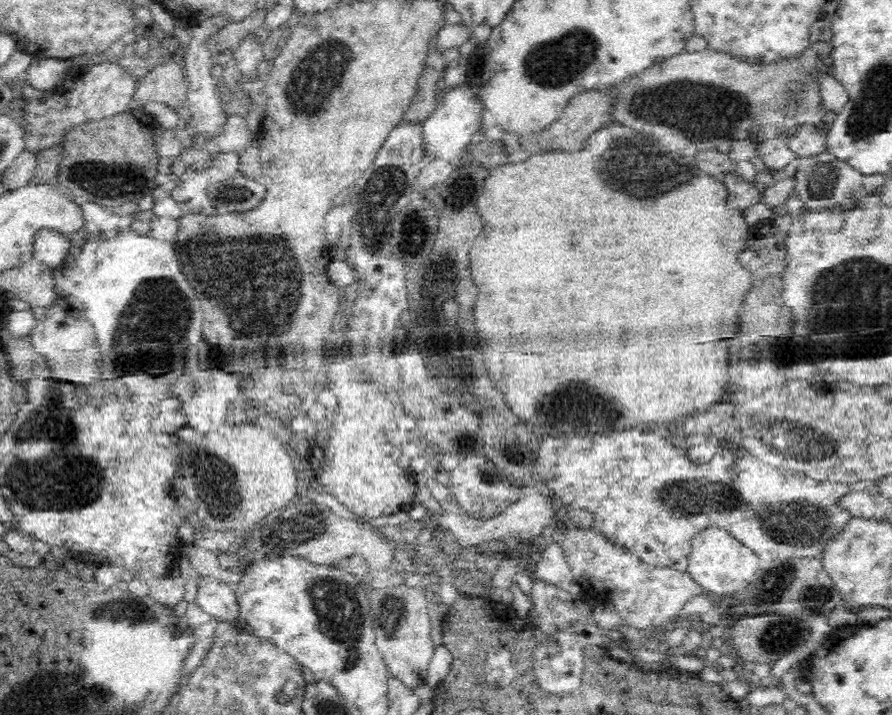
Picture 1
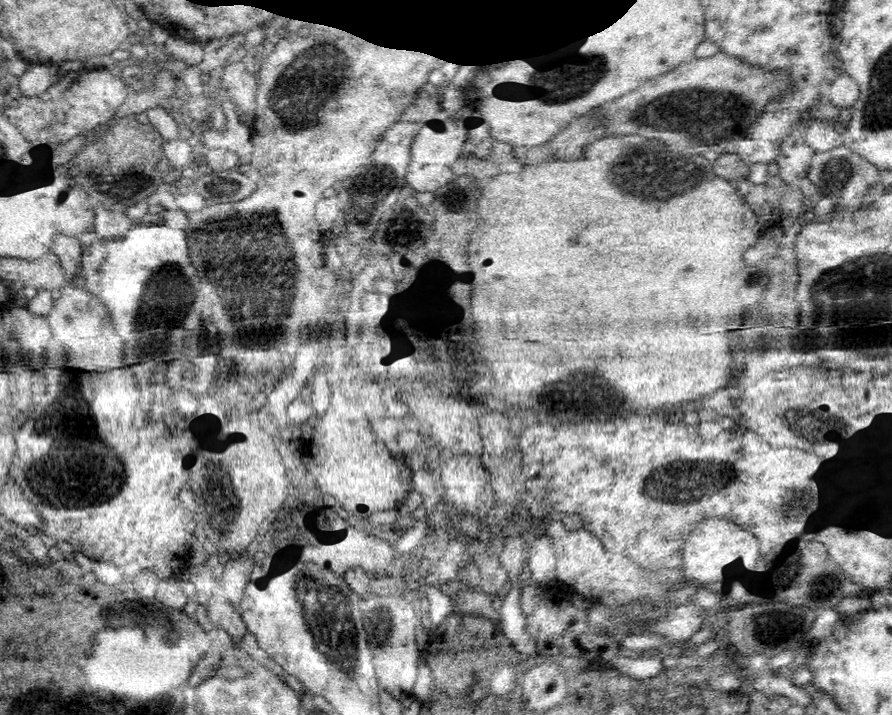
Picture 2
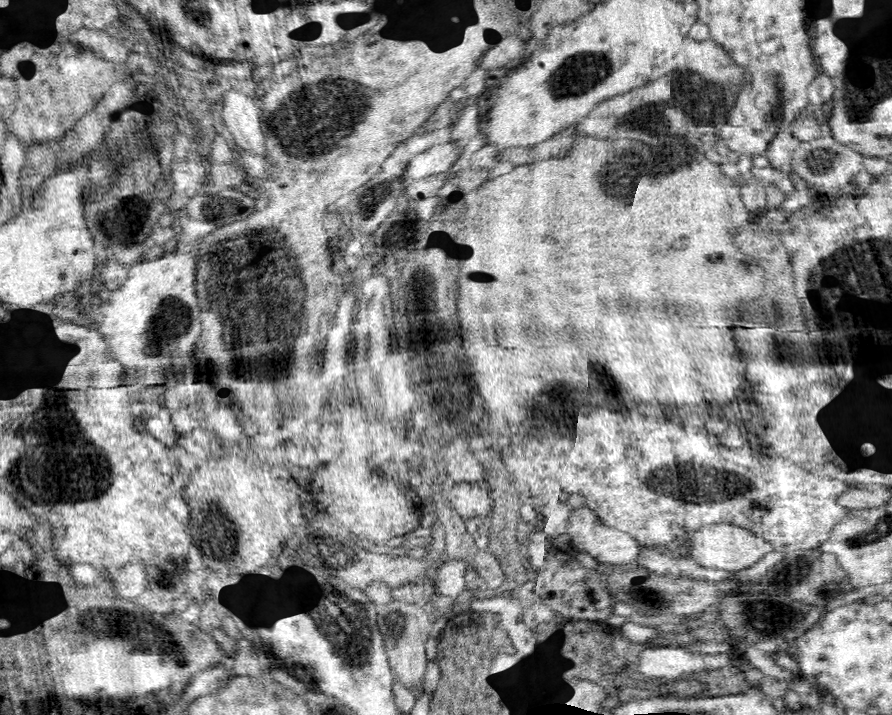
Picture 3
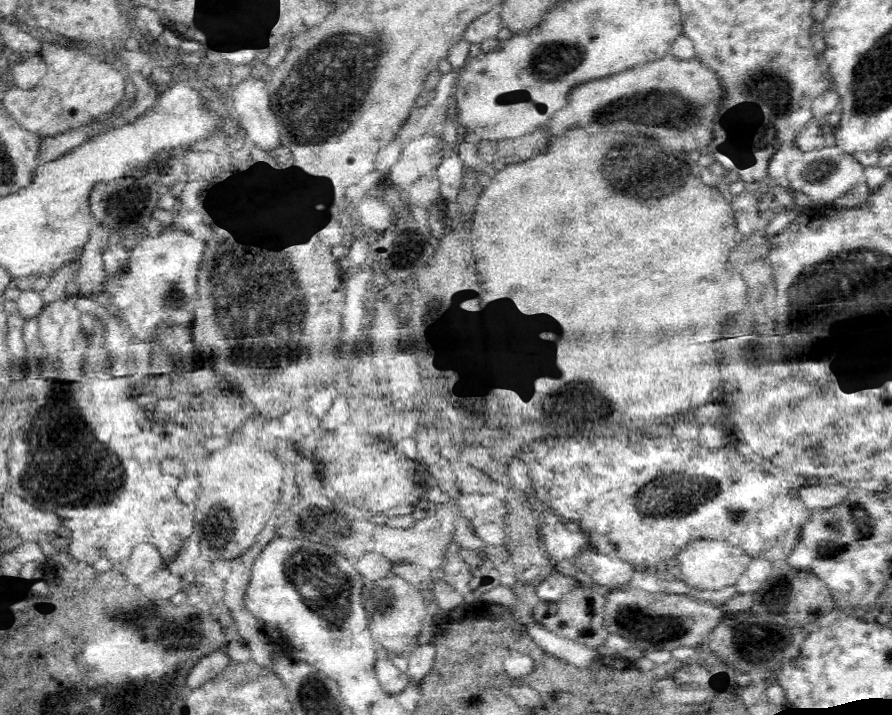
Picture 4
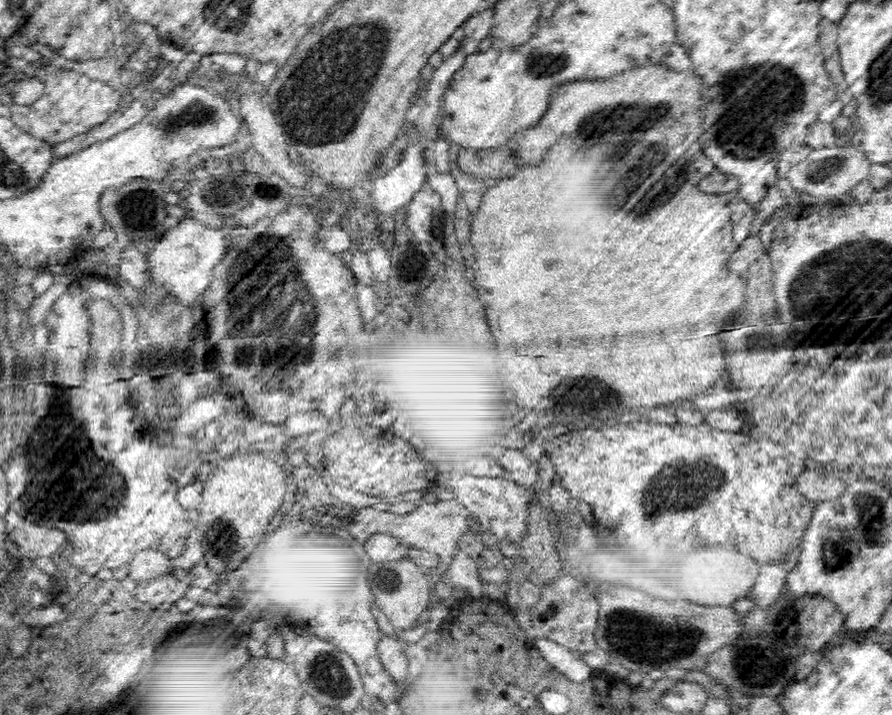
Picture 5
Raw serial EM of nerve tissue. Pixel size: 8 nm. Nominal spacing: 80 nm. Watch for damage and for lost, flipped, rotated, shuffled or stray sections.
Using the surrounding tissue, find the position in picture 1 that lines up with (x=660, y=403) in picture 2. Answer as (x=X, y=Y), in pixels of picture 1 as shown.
(x=654, y=417)

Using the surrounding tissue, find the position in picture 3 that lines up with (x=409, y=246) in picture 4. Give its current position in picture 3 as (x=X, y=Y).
(x=400, y=235)

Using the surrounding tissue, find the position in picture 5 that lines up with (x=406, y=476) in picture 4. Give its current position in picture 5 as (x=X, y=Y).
(x=414, y=464)

